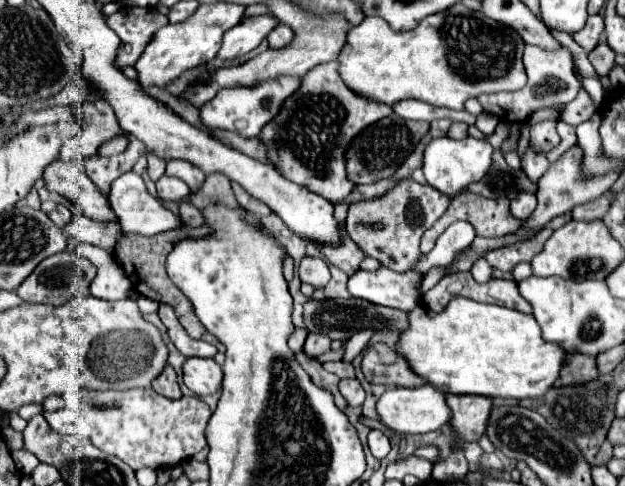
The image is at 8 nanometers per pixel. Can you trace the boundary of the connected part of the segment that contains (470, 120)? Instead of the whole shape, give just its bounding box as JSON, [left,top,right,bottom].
[393,100,475,124]

